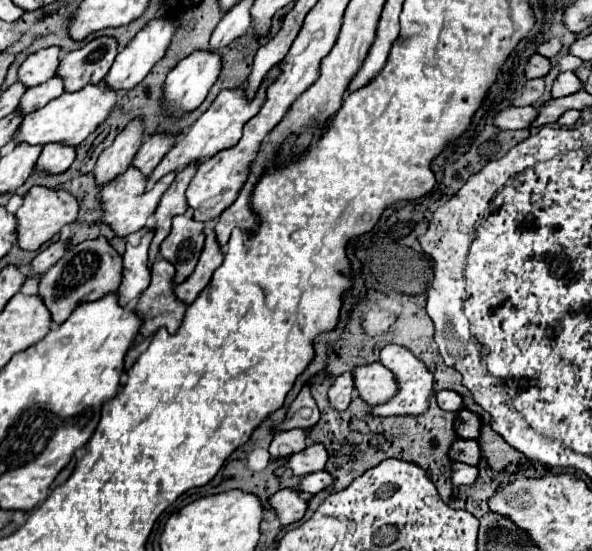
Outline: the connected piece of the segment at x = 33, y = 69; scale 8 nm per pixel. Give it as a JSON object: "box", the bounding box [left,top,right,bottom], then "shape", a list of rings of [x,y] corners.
{"box":[18,47,58,89],"shape":[[[48,47],[48,49],[40,49],[32,55],[26,57],[26,61],[20,65],[18,69],[18,81],[30,89],[36,85],[46,83],[48,79],[52,79],[56,75],[58,69],[58,47]]]}

